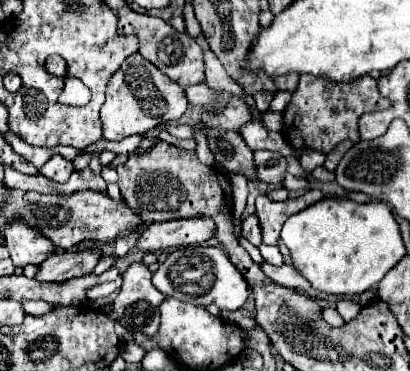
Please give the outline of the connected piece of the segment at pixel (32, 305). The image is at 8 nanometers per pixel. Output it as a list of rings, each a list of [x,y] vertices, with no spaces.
[[[25,300],[21,304],[23,304],[25,314],[45,314],[51,308],[51,304],[47,304],[43,300]]]

